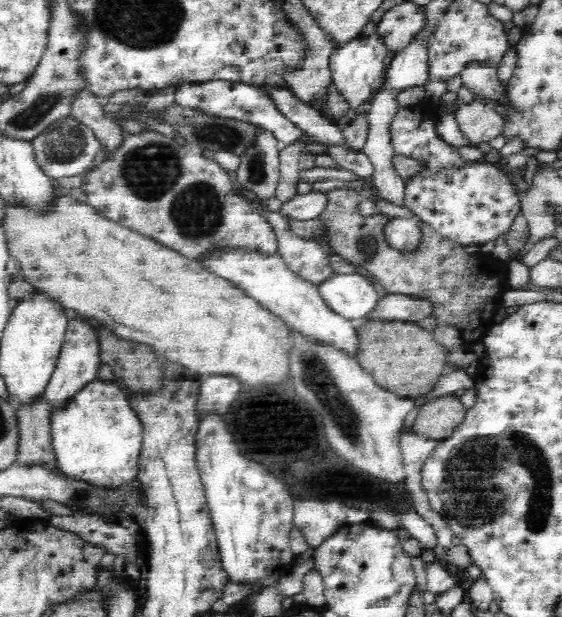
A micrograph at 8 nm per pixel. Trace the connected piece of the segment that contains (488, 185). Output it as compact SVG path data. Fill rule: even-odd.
M422 102L420 106L398 107L390 122L390 144L393 154L411 158L419 162L421 166L419 171L406 179L406 206L414 212L416 218L430 224L444 238L462 247L480 246L486 242L492 242L510 230L518 212L521 212L518 191L513 186L513 182L510 182L502 173L502 170L498 170L498 165L464 160L456 148L446 143L436 130L434 120L430 118L436 109L434 106L426 106L426 102Z

